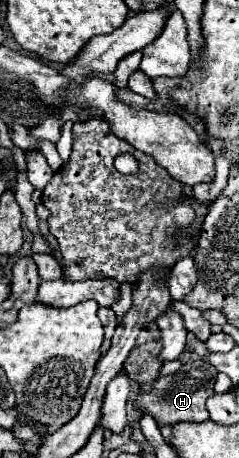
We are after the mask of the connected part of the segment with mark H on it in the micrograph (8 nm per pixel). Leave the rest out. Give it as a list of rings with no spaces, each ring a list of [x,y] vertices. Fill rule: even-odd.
[[[190,360],[182,364],[176,374],[158,378],[150,392],[138,392],[138,396],[132,400],[134,410],[138,410],[140,414],[150,414],[158,426],[208,420],[206,400],[214,394],[214,378],[216,370],[210,364],[206,364],[204,360]]]

